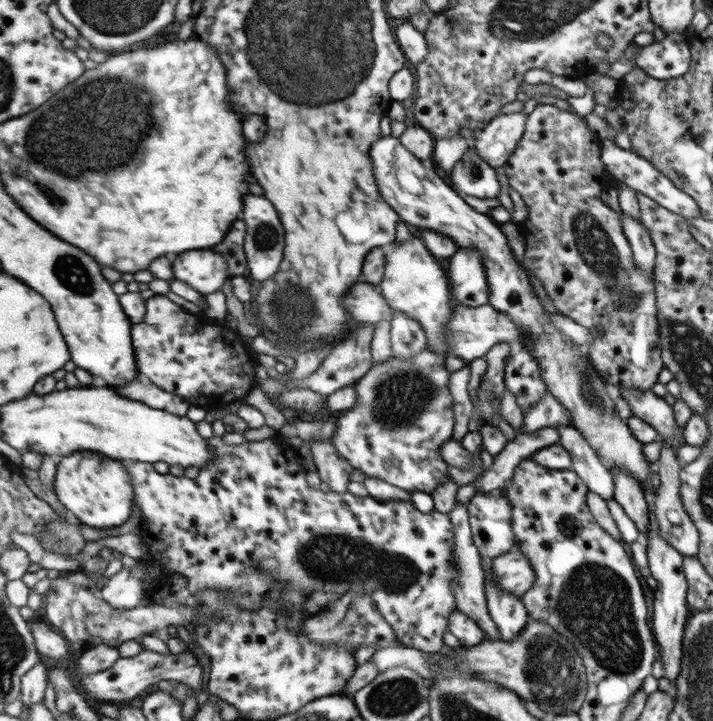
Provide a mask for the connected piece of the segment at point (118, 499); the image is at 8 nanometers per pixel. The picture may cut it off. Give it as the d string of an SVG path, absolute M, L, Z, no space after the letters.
M80 450L63 458L54 491L70 514L83 524L97 529L122 526L137 506L135 479L125 462L100 452Z

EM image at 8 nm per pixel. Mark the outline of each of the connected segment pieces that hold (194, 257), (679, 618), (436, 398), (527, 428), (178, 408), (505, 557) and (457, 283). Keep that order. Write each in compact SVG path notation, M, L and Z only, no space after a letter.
M211 249L190 250L174 258L176 279L188 282L204 295L221 292L231 280L231 263Z
M650 517L647 534L648 565L652 578L657 580L657 588L654 595L654 623L656 638L660 643L660 659L664 663L664 677L668 678L671 688L668 694L678 694L676 680L680 676L680 661L682 661L682 634L684 634L684 624L686 624L686 579L683 570L685 561L682 553L670 546L658 531L658 525L653 517Z
M426 348L412 359L396 359L393 356L383 364L373 365L358 382L353 385L354 405L339 420L339 428L334 434L336 449L342 457L350 459L352 468L358 468L370 477L378 477L398 488L411 493L420 491L432 494L444 484L448 476L442 448L452 440L452 395L450 392L452 368L446 359Z
M550 392L544 394L538 402L532 402L531 408L522 414L522 420L523 424L517 433L530 433L544 426L553 430L558 425L573 427L571 413Z
M140 376L136 381L130 381L128 385L110 387L114 388L118 394L126 396L126 398L136 399L138 402L148 403L148 406L170 411L171 414L184 417L190 412L190 406L193 405L184 396L178 396L178 394L168 392L158 384L154 384L148 376Z
M514 548L492 560L492 563L494 564L495 581L508 593L520 598L535 584L538 575L523 551Z
M458 247L455 256L446 261L448 265L448 275L451 280L452 294L460 306L476 308L483 306L489 301L490 287L487 278L486 267L482 261L482 253L474 247Z

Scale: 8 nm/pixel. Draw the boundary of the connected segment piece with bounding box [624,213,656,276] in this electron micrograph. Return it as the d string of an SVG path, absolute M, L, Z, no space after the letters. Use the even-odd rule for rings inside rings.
M624 213L624 231L630 240L631 249L634 251L636 267L642 269L645 275L652 276L656 252L650 233L642 225L641 219L636 219L628 213Z

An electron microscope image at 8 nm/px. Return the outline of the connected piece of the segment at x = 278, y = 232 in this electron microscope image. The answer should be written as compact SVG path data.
M248 194L244 220L250 226L250 234L245 242L250 265L249 276L264 283L280 272L280 267L284 262L284 248L286 248L286 228L274 202L256 194Z

